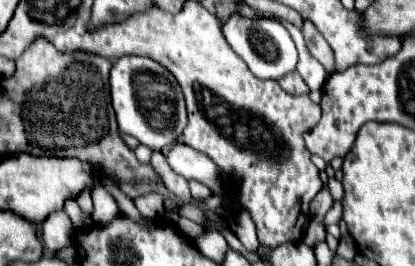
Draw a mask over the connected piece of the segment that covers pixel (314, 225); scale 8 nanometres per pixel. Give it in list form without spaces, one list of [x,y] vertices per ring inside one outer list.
[[[311,220],[307,230],[305,230],[305,234],[303,234],[303,242],[313,248],[315,244],[319,244],[323,240],[325,240],[325,228],[317,220]]]

